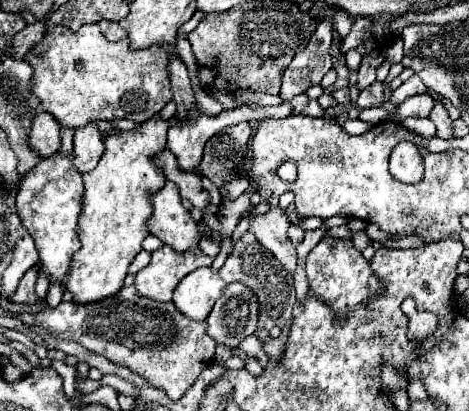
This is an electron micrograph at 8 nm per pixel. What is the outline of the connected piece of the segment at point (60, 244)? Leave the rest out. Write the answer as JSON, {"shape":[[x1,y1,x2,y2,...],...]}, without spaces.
{"shape":[[56,153,52,157,40,159,38,167,34,167,20,179,16,195,18,215,36,243,40,267,48,273,50,283,58,283,60,287,64,287,64,281,68,279,68,269,74,251,80,249,80,239,74,229,82,209,82,193,82,175,72,167,72,155]]}

